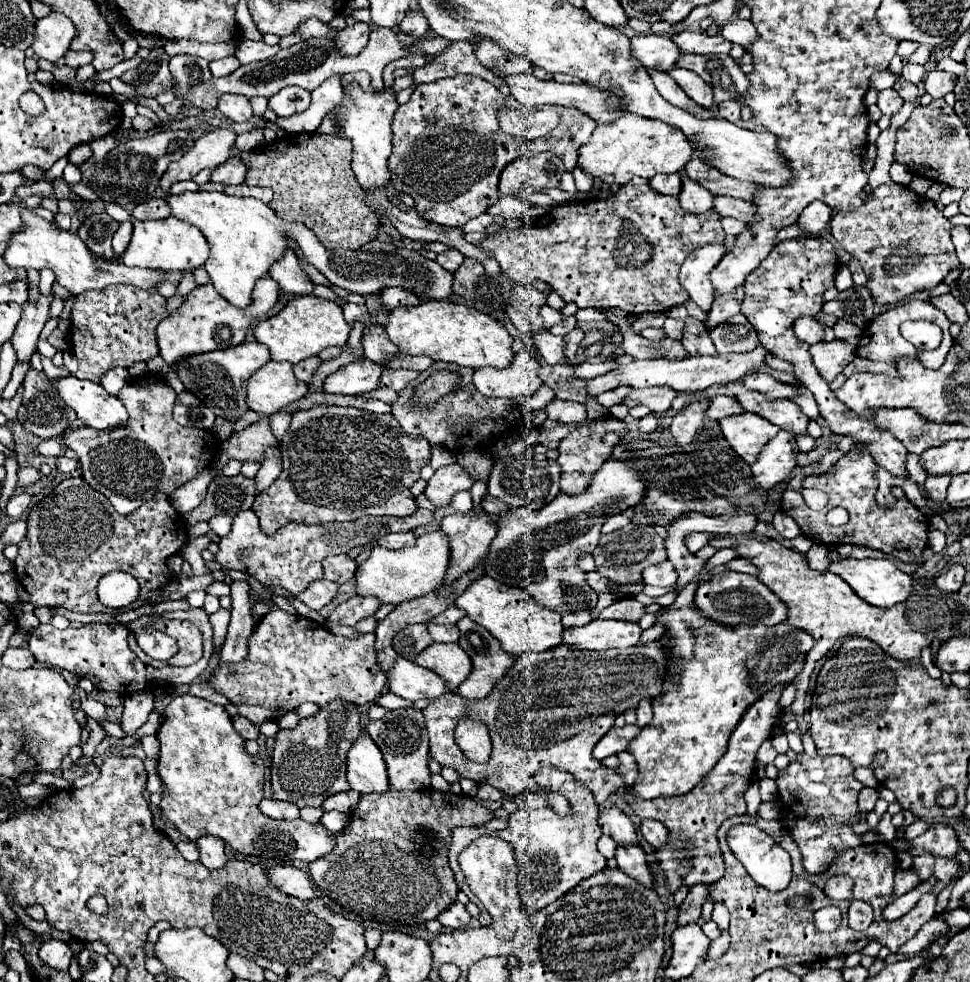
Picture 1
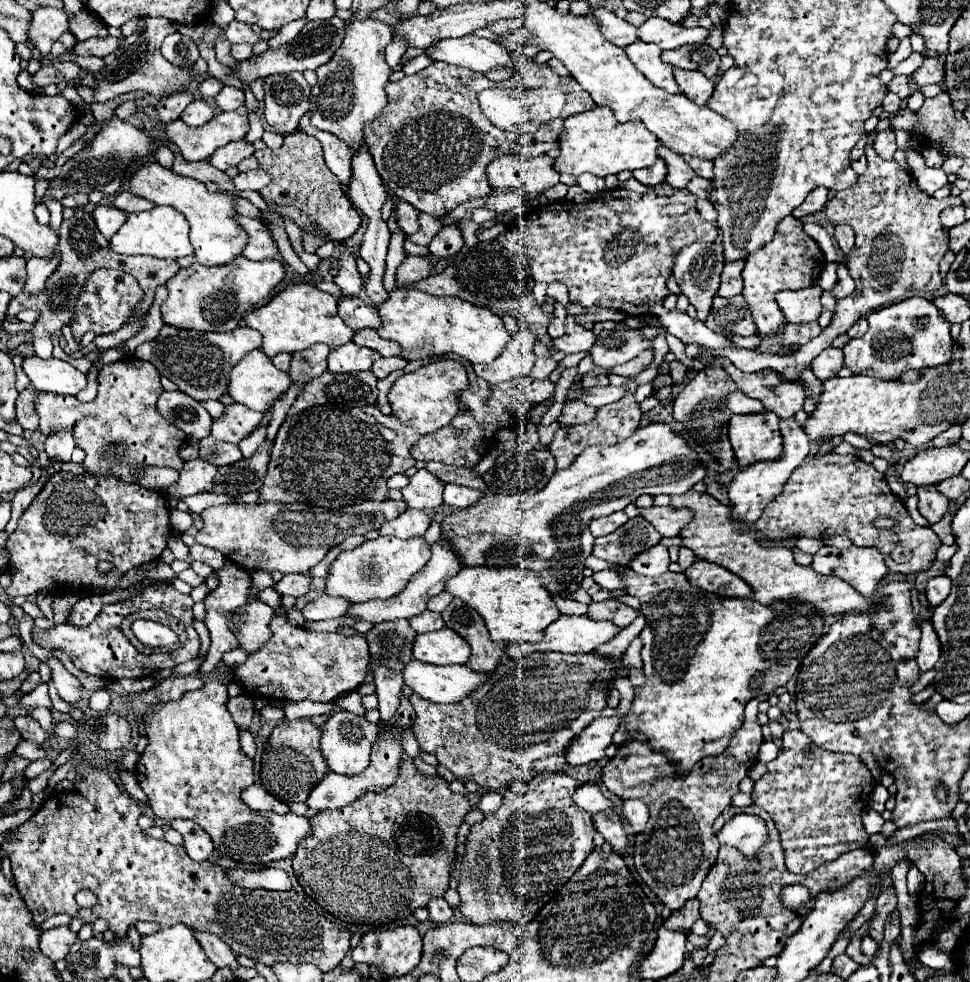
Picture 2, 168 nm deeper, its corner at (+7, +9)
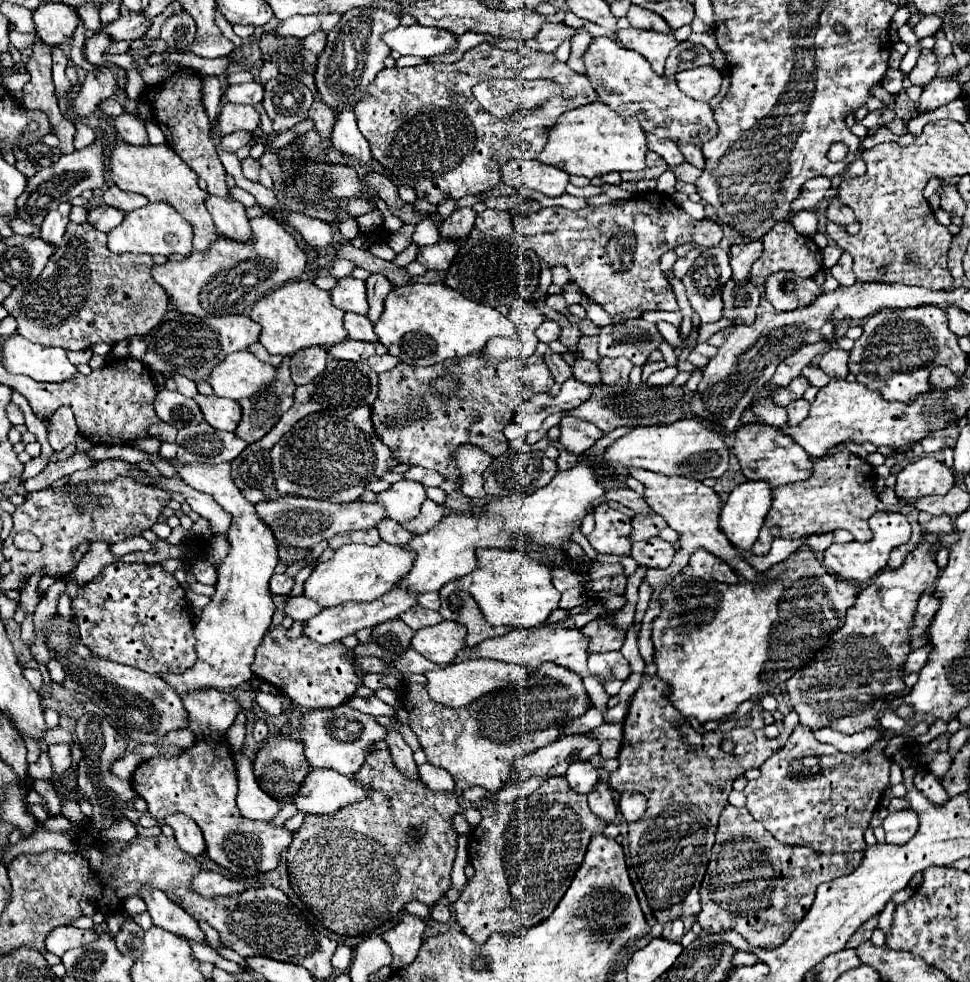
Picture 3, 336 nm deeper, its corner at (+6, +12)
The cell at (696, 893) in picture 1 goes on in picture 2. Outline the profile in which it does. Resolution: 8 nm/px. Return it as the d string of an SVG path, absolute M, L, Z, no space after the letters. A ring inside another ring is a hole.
M688 899L680 911L672 911L672 915L664 921L664 927L676 929L676 931L686 931L694 925L694 921L700 917L698 913L698 899Z

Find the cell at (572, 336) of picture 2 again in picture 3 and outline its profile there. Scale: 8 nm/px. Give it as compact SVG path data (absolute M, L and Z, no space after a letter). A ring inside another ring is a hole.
M583 336L579 340L579 350L581 350L581 356L587 358L587 360L599 360L599 352L597 352L597 346L599 346L599 338L597 336Z

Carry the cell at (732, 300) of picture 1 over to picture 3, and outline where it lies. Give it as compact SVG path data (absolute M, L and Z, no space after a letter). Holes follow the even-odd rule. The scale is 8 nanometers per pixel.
M753 240L747 244L737 244L731 248L731 268L733 268L733 278L735 280L745 280L751 272L753 262L761 256L763 252L763 242Z

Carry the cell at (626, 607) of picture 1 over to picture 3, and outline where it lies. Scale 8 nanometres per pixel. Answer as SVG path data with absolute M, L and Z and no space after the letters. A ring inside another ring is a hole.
M597 618L597 620L589 622L583 628L583 632L585 632L585 636L591 638L589 640L589 654L619 650L625 640L625 634L605 618Z

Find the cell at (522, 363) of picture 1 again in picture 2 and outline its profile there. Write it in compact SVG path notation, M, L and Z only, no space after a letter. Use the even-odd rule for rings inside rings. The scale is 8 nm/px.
M520 323L518 333L510 339L504 353L490 365L474 365L474 371L480 379L496 385L504 381L512 381L520 375L530 375L534 367L534 335L528 331L526 323Z

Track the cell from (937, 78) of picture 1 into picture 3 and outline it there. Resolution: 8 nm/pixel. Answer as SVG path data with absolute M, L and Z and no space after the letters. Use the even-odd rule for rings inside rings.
M921 50L921 56L919 56L915 68L909 72L911 84L917 84L917 86L929 84L929 80L933 80L933 76L937 74L937 68L939 68L939 62L937 62L937 56L933 54L933 50Z

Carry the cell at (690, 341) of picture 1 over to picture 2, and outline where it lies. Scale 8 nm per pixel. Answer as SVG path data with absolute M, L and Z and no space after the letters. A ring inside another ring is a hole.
M710 357L706 365L712 365L712 363L720 363L720 367L728 371L730 379L738 385L738 389L744 395L762 401L764 407L776 413L780 419L794 417L802 409L802 403L806 399L806 389L798 381L792 381L792 383L784 381L776 377L772 369L764 369L758 373L744 373L736 369L732 363L728 363L728 359L724 357Z

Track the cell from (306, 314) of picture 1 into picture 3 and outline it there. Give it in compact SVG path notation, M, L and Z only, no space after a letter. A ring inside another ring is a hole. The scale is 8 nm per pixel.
M287 282L281 288L265 294L251 310L251 318L263 326L259 342L269 354L295 354L301 348L309 346L333 346L343 342L347 336L343 328L343 314L331 304L329 292L317 288L313 282Z

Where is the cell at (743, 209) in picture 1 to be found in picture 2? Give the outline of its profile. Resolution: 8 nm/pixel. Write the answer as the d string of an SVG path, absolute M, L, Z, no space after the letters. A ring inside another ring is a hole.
M694 177L694 179L688 183L686 189L688 189L690 193L694 193L696 197L700 197L700 199L710 199L712 183L706 181L706 179L702 179L702 177Z

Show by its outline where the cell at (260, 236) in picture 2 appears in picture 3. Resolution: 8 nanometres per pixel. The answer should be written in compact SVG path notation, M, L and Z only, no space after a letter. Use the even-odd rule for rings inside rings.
M207 194L205 206L207 206L207 212L211 214L219 234L223 234L231 240L249 242L249 238L251 238L249 228L251 226L249 226L249 220L245 216L243 204L231 200L231 198L221 198L221 196Z

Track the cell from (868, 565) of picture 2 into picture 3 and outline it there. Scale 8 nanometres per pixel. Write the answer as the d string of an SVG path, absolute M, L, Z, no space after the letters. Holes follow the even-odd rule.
M877 512L868 523L874 528L873 538L869 542L847 542L847 544L831 544L825 550L825 558L823 564L827 566L829 572L833 572L835 576L843 578L843 580L853 580L857 584L863 584L867 580L871 580L879 570L883 570L887 566L889 554L895 546L901 546L909 540L911 536L911 524L907 522L907 518L903 514L891 514L891 512Z

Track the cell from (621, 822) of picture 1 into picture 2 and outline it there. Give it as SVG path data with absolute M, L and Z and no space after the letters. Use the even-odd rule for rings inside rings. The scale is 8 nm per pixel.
M584 783L576 789L574 803L590 815L604 813L604 811L614 811L614 803L610 799L606 799L596 785L590 785L590 783Z

